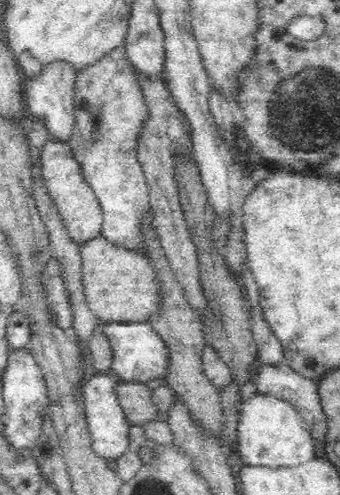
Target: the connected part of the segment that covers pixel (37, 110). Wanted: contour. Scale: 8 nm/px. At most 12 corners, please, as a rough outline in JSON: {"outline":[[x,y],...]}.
{"outline":[[50,63],[22,85],[26,115],[54,143],[72,135],[76,73]]}

